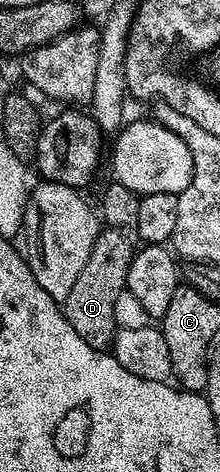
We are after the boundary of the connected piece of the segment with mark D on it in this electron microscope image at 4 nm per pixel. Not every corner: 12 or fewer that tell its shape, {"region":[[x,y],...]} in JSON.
{"region":[[98,231],[63,311],[87,346],[118,329],[134,241]]}

